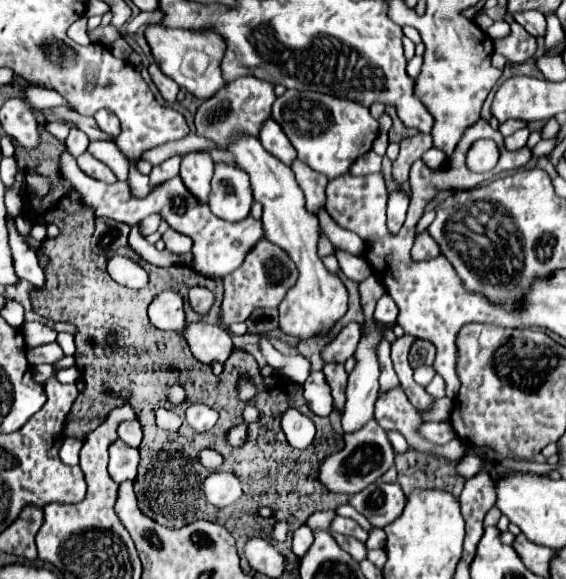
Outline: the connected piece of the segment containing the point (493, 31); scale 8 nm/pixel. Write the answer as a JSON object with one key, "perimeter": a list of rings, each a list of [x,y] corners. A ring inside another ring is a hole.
{"perimeter":[[[496,20],[487,30],[491,39],[502,38],[510,33],[510,25],[505,20]]]}

